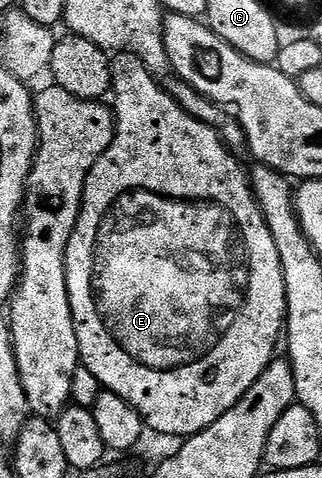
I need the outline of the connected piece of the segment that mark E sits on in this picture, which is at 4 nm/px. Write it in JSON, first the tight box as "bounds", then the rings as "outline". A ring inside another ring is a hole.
{"bounds":[64,52,288,438],"outline":[[[133,52],[115,53],[110,60],[110,74],[112,75],[111,95],[116,96],[116,104],[114,103],[116,135],[112,138],[112,145],[100,155],[98,162],[94,162],[94,166],[88,171],[78,222],[74,226],[74,234],[70,234],[70,242],[66,242],[64,265],[66,266],[66,294],[70,294],[70,318],[74,318],[74,334],[78,334],[80,363],[86,370],[90,370],[90,374],[94,374],[94,378],[98,378],[101,389],[118,394],[118,398],[130,402],[130,406],[138,410],[138,414],[151,431],[153,428],[164,436],[187,438],[206,430],[206,426],[218,422],[218,418],[222,418],[222,414],[226,414],[226,410],[235,406],[244,397],[246,390],[250,390],[250,386],[258,382],[266,366],[270,366],[270,362],[277,359],[276,343],[279,340],[281,343],[288,322],[286,274],[282,274],[282,258],[278,255],[278,246],[270,234],[270,226],[266,226],[266,218],[258,206],[256,196],[252,193],[249,173],[246,168],[244,172],[243,166],[232,157],[235,155],[221,140],[220,133],[208,124],[203,124],[200,120],[186,114],[186,110],[182,110],[179,102],[173,99],[171,91],[165,85],[163,88],[156,81],[159,79]],[[139,188],[144,192],[136,192]],[[188,200],[209,200],[212,204],[191,204]],[[216,204],[221,204],[225,209],[219,208]],[[231,215],[240,227],[240,236],[244,239],[245,250],[248,251],[248,264],[244,261],[244,248],[236,237],[236,224],[232,221]],[[156,368],[176,369],[173,372],[159,372]]]}

